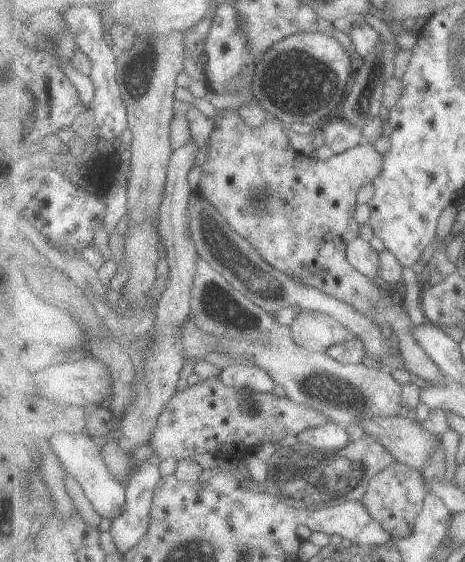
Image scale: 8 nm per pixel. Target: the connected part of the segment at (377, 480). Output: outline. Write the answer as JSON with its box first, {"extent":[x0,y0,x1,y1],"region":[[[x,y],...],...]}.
{"extent":[362,460,428,540],"region":[[[395,460],[394,464],[371,480],[362,500],[370,514],[384,525],[393,540],[410,538],[415,533],[416,522],[424,512],[425,502],[428,500],[425,473]]]}

